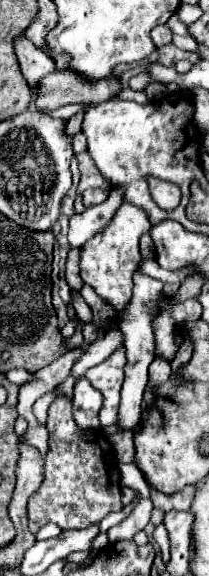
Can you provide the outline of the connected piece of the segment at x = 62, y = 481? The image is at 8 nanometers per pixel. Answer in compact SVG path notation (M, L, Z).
M58 397L48 409L46 421L50 439L46 455L46 477L40 489L30 497L27 505L28 527L38 533L44 523L58 523L62 529L84 529L100 523L108 513L120 511L120 477L118 461L112 445L106 441L102 429L98 433L82 433L72 419L72 403Z

